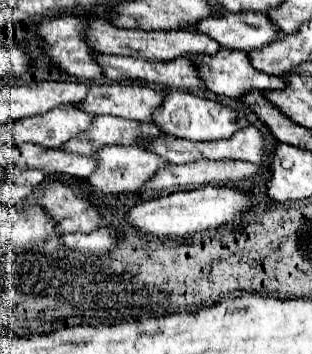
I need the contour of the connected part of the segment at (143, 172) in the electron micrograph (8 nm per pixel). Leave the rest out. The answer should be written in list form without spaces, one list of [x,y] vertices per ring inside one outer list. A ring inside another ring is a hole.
[[[103,146],[99,152],[95,152],[97,166],[87,178],[87,182],[103,192],[103,194],[125,194],[139,190],[161,166],[167,166],[165,160],[159,160],[157,156],[151,156],[151,152],[143,152],[139,146]]]

